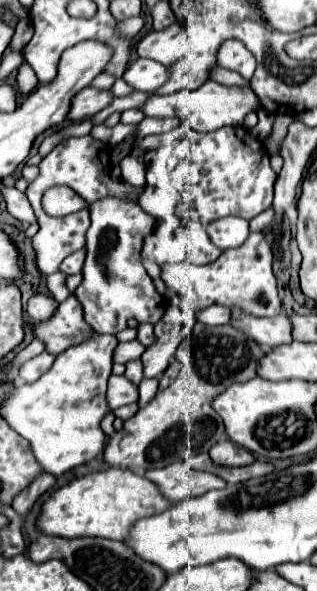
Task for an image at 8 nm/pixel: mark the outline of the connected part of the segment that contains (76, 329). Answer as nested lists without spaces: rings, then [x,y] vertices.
[[[70,295],[66,303],[60,303],[54,315],[42,323],[34,325],[34,339],[40,339],[52,355],[58,355],[60,351],[68,349],[72,343],[80,343],[80,339],[86,339],[92,329],[84,323],[80,303],[76,303],[76,297]]]

